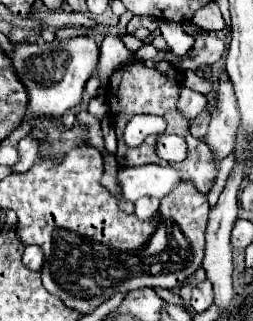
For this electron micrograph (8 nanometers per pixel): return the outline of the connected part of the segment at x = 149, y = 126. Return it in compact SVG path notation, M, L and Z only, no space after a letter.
M136 115L124 130L124 142L128 146L140 146L148 135L159 133L164 133L163 129L159 129L159 116Z

